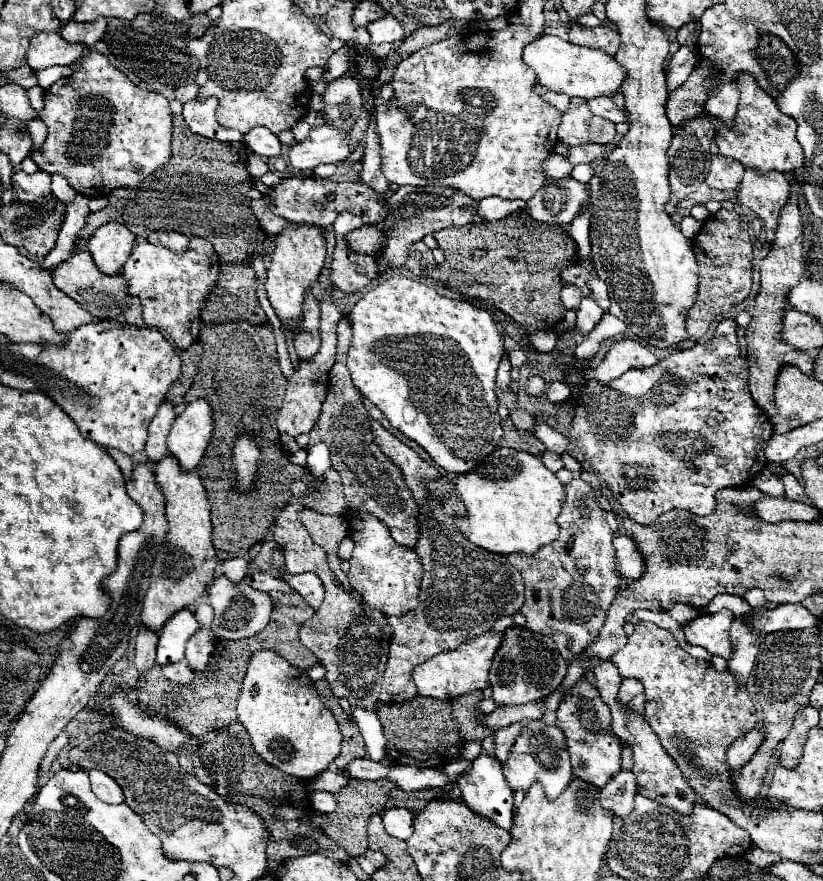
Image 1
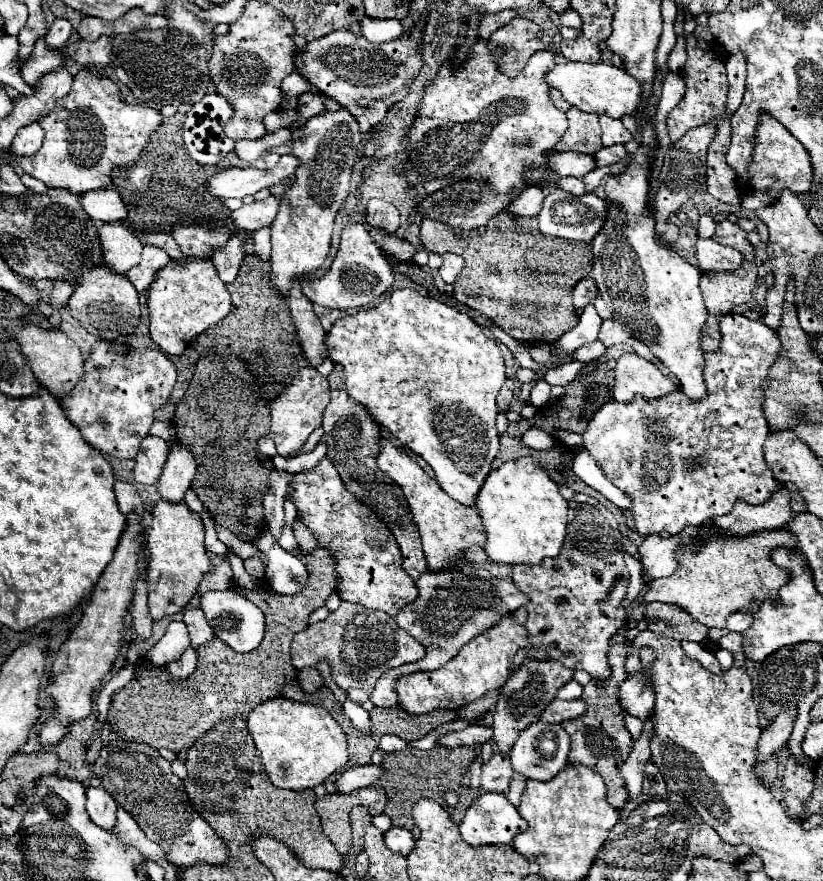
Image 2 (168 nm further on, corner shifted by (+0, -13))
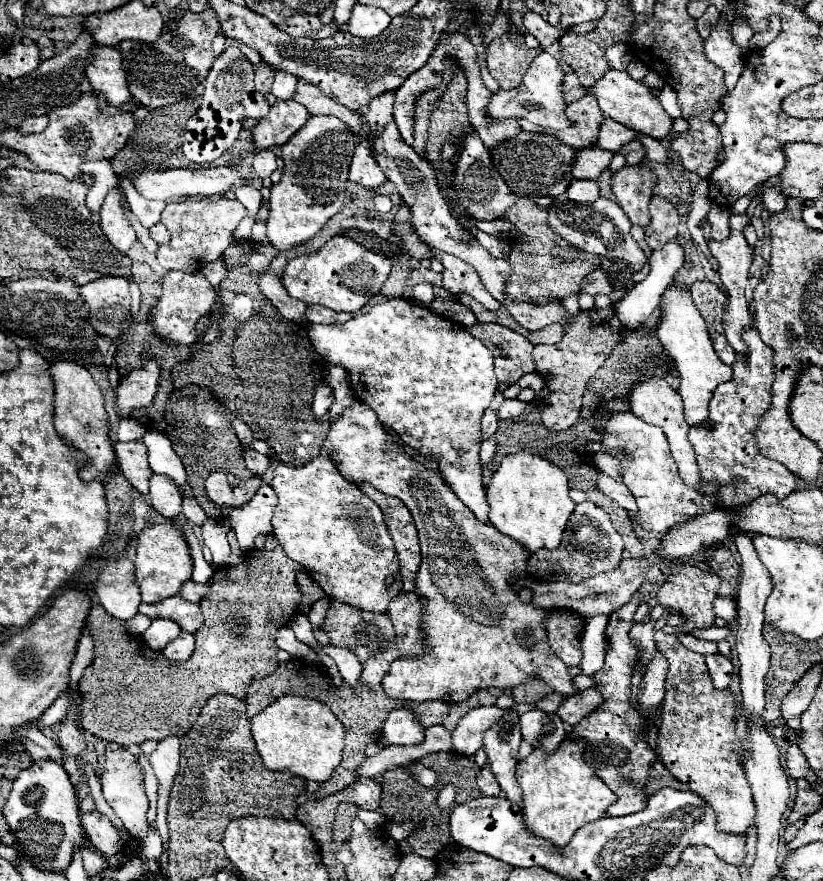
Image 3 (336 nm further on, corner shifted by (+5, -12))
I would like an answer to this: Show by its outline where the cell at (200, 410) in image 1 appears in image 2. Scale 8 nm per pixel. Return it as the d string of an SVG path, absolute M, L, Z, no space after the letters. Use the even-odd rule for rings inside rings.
M181 443L171 445L171 453L163 467L163 473L157 481L157 491L165 501L181 503L185 491L191 487L197 465L193 461L193 453L189 447Z

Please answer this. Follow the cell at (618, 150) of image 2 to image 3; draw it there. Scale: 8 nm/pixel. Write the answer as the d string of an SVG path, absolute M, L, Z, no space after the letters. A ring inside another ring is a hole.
M632 140L632 142L628 142L626 146L622 146L618 152L622 152L624 154L624 158L626 158L626 164L638 164L644 156L646 156L646 150L644 150L644 146L638 142L638 140Z

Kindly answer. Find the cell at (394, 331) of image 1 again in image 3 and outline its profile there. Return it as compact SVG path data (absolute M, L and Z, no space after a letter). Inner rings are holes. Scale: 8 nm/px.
M388 298L344 324L308 324L308 336L314 350L326 362L338 364L348 372L356 398L376 412L382 426L394 430L404 444L424 458L434 460L444 482L462 500L462 504L468 506L478 520L488 522L488 504L478 452L482 440L480 418L498 390L492 352L482 342L476 342L462 324L432 312L410 298Z

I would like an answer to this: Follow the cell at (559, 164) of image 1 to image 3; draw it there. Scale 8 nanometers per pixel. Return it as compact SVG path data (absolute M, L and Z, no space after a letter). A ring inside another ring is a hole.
M572 180L566 194L574 202L590 202L590 200L594 202L600 196L594 180Z

